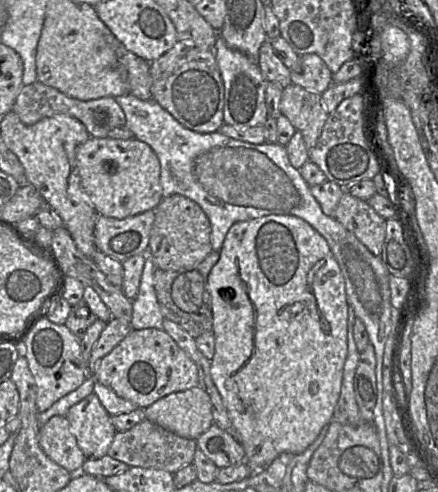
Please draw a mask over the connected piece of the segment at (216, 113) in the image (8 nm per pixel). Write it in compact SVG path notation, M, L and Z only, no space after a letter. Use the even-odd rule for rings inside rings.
M177 40L174 46L149 65L152 98L184 127L199 133L219 131L224 124L224 83L213 49Z

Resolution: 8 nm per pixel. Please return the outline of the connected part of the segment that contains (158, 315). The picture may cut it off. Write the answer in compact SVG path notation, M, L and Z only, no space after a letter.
M147 254L146 257L139 291L136 298L132 301L133 312L130 325L134 330L145 328L162 329L164 319L153 282L153 272L156 267Z

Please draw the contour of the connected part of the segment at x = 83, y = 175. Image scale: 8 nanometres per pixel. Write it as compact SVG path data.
M90 137L76 151L80 184L98 215L125 219L154 210L163 200L160 162L152 148L136 139Z

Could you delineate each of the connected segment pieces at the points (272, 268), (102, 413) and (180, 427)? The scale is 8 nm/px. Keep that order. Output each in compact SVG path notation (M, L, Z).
M268 215L252 220L237 222L229 229L218 262L208 276L208 291L211 296L215 353L211 361L210 374L228 416L237 430L244 449L245 461L254 470L267 467L282 453L300 454L318 437L322 428L331 422L340 396L343 367L348 344L348 302L345 281L340 267L326 240L306 221L291 215Z
M90 394L66 414L71 433L86 459L99 459L107 452L117 430L99 398Z
M200 386L170 393L146 407L144 412L147 420L193 440L213 424L210 397Z

